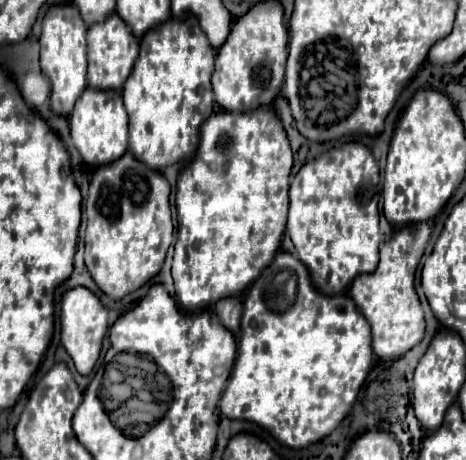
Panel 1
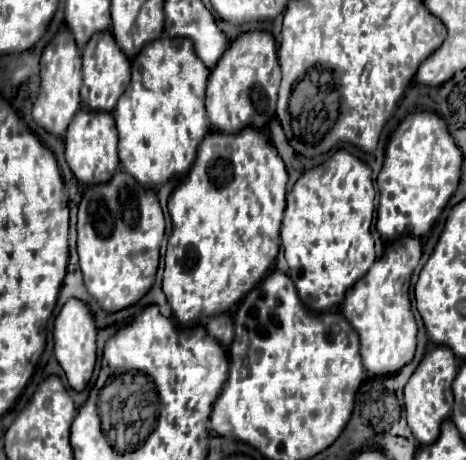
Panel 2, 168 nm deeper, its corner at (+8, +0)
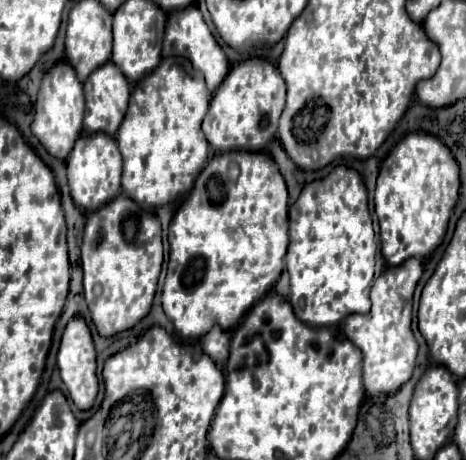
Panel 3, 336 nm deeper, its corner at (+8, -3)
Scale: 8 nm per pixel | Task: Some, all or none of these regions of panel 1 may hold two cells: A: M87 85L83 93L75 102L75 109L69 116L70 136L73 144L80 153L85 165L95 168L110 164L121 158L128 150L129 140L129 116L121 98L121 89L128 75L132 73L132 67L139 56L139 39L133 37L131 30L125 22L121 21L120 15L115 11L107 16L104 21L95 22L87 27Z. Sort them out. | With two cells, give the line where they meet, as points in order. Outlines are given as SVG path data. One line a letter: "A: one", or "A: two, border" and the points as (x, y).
A: two, border (87, 85), (102, 89), (115, 88), (120, 91)

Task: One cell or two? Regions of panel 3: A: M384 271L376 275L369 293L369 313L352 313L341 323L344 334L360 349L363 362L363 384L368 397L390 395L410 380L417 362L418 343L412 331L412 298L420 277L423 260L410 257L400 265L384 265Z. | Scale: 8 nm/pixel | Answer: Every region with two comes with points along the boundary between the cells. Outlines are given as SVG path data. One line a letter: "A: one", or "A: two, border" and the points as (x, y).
A: one

